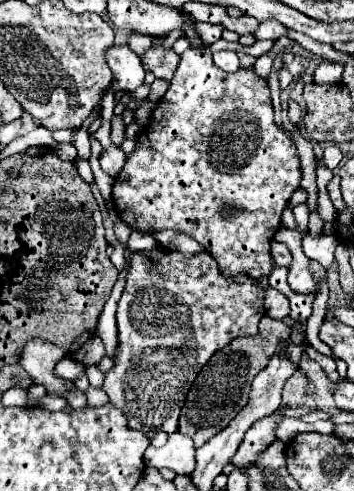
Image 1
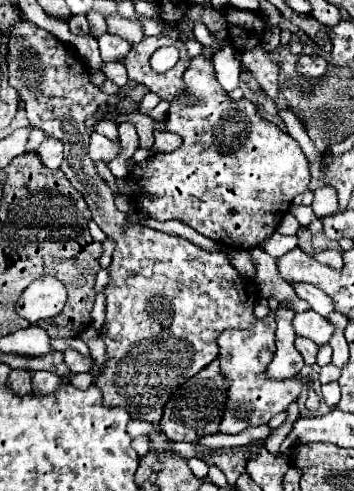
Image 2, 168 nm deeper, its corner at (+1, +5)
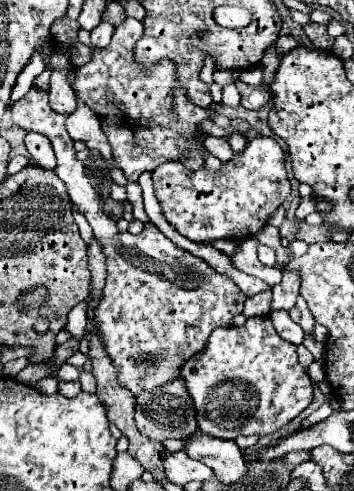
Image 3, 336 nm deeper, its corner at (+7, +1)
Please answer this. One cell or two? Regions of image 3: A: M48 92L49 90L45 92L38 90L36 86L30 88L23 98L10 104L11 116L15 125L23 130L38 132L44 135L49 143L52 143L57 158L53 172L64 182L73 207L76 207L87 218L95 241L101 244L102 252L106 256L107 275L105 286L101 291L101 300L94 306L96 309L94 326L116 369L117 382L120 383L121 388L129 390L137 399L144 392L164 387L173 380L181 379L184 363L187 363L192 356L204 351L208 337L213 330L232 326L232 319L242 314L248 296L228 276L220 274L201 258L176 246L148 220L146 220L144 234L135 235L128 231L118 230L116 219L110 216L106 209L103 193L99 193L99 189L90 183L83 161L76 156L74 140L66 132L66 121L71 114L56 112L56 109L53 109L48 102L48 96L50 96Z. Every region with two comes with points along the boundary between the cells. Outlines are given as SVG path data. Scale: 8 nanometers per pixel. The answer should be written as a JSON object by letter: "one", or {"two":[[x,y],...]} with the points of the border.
{"A":"one"}

